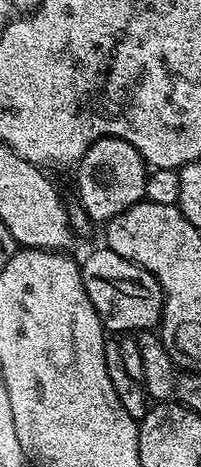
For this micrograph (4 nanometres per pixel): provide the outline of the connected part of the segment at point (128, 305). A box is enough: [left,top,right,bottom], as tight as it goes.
[80,246,164,334]

